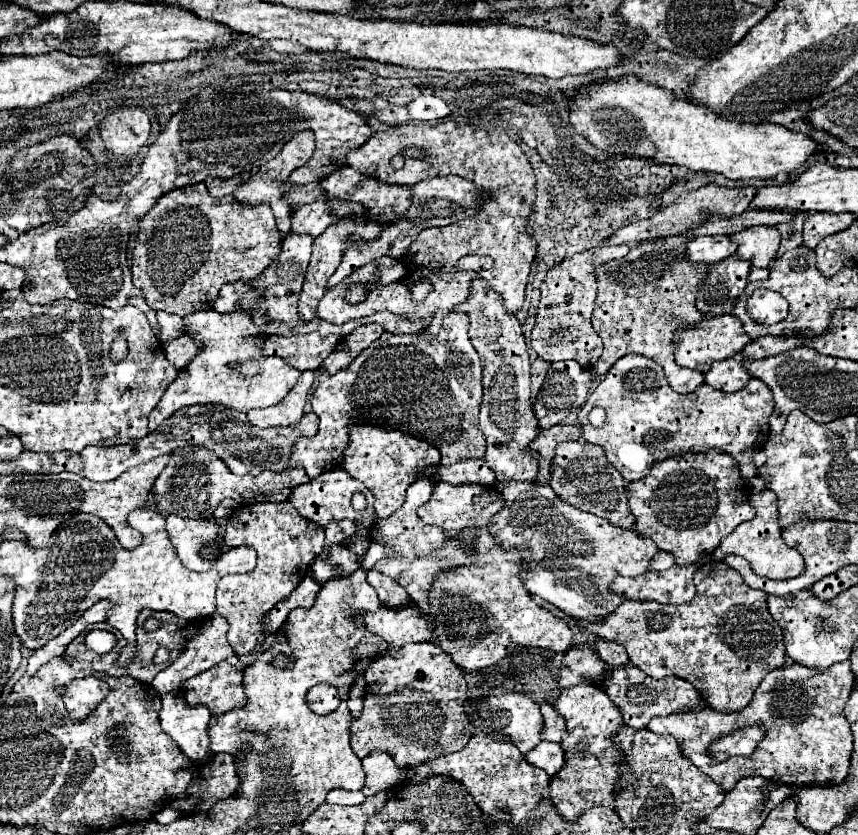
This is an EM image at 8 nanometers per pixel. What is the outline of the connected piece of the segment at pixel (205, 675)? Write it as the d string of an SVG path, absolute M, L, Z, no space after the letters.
M222 661L212 669L186 679L182 683L182 695L188 705L208 707L212 717L220 717L226 711L246 705L242 673L228 661Z

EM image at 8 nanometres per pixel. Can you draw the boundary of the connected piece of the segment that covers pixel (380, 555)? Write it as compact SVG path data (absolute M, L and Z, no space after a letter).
M374 541L374 543L370 543L368 551L364 553L362 565L364 565L364 569L370 569L376 561L380 561L380 559L384 559L384 557L394 557L394 549L388 547L388 545L384 545L384 543Z

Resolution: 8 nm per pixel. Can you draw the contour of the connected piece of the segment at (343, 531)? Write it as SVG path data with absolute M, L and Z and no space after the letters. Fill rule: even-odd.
M334 521L334 525L328 525L324 531L326 531L326 545L324 545L324 553L322 555L326 555L330 545L342 543L344 539L352 537L354 531L356 531L356 521L352 521L352 529L348 529L348 521Z

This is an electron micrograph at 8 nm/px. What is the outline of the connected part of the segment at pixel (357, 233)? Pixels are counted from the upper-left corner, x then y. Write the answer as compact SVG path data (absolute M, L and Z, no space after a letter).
M350 221L350 225L334 223L322 235L314 237L312 257L310 257L310 265L308 265L308 273L306 273L306 279L304 279L304 287L302 287L302 293L300 293L300 305L298 305L300 315L304 319L310 321L310 319L316 317L316 305L322 299L322 295L326 293L326 281L328 281L328 277L336 271L336 267L340 263L342 249L346 247L346 239L352 237L358 243L362 243L362 241L368 241L368 239L378 237L378 233L380 233L380 225L376 225L376 223L356 223L356 221Z

